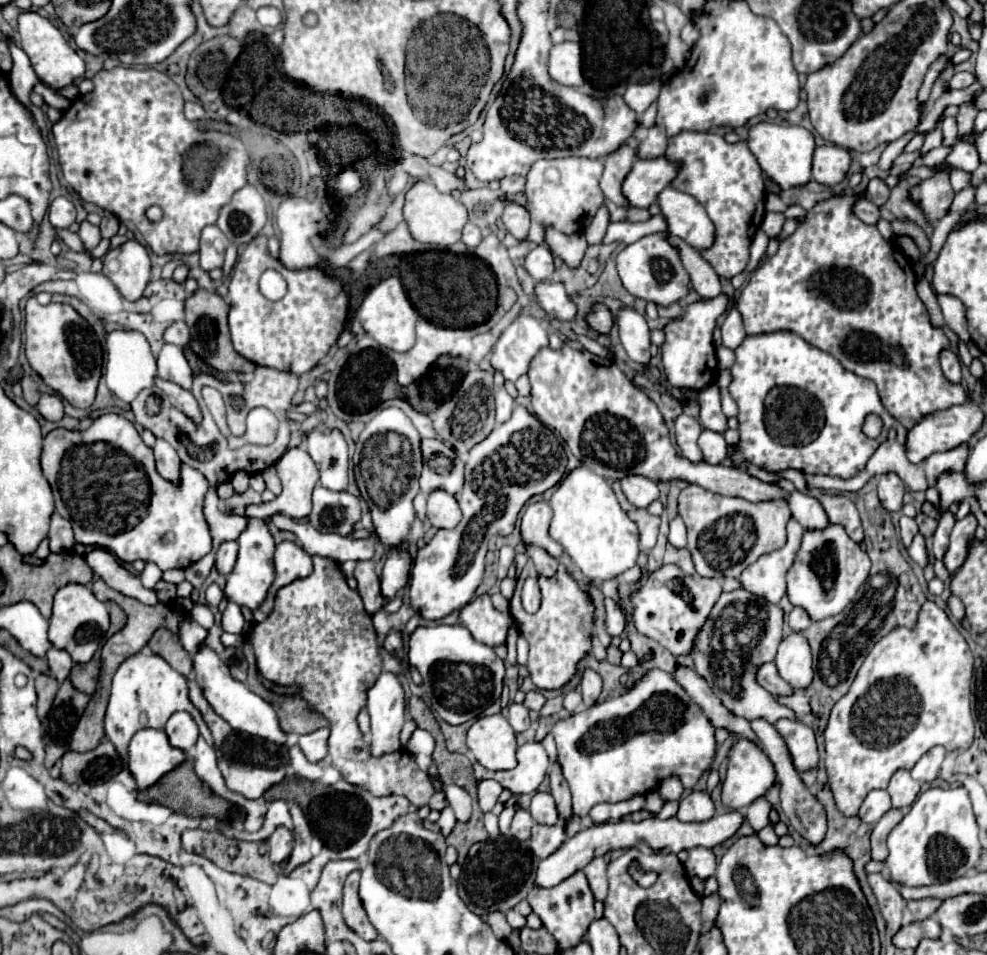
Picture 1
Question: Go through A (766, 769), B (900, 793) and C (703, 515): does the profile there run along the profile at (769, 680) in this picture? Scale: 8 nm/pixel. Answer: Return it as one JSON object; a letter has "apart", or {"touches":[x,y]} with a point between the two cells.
{"A":"apart","B":"apart","C":"apart"}

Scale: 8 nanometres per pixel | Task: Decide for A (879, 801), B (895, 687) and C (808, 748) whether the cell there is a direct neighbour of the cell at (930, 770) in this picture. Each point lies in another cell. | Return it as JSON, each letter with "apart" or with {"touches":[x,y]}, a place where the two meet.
{"A":"apart","B":{"touches":[927,751]},"C":"apart"}

